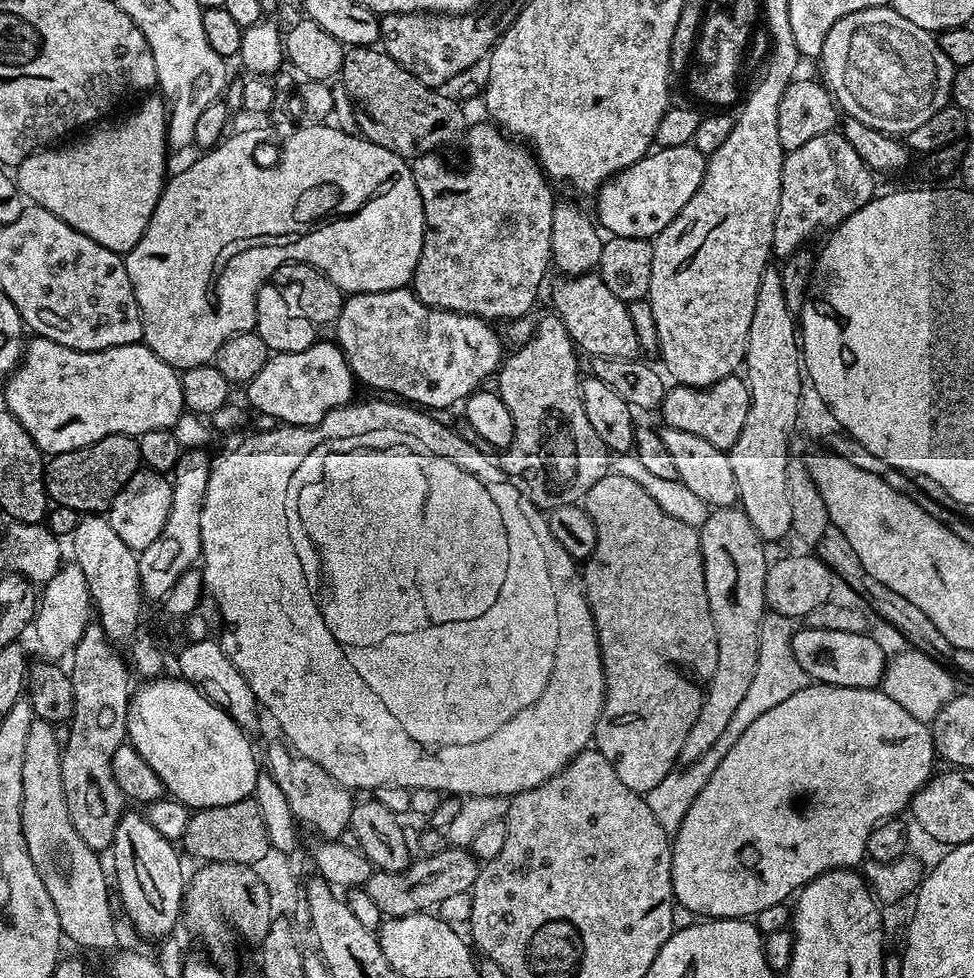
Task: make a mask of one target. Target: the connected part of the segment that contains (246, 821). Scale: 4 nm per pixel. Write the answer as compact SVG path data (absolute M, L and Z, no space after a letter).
M249 798L230 802L230 806L210 806L193 811L186 822L182 848L198 860L196 862L246 865L257 862L270 849L268 827L262 818L262 810L258 810L258 802Z

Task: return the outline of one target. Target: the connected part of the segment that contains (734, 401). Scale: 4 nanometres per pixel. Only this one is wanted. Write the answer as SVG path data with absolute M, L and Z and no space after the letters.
M739 375L722 378L709 388L684 388L681 393L680 408L663 409L663 423L667 427L686 430L686 434L698 434L698 438L706 438L710 446L718 446L725 450L732 448L734 442L738 442L738 434L742 434L742 426L746 422L746 414L750 407L747 383Z

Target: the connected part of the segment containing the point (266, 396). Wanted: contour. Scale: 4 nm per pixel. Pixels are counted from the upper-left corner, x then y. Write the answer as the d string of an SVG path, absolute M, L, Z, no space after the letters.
M321 339L306 350L269 355L266 366L246 385L248 400L262 415L270 415L281 425L310 428L322 422L330 410L353 403L352 391L358 388L340 345Z

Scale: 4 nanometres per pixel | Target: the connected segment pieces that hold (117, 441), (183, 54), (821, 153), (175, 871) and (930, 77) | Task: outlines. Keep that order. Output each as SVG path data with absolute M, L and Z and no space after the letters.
M107 435L88 447L72 451L72 458L68 458L68 507L79 515L99 515L109 510L116 495L120 493L133 475L141 469L142 463L139 454L138 441L128 435Z
M196 12L196 44L149 44L152 55L154 56L155 74L157 87L165 100L168 109L168 130L167 138L171 149L191 147L195 141L194 134L196 121L208 106L214 101L223 97L223 92L227 88L230 71L225 57L215 53L210 47L210 42L206 40L206 34L203 33L202 12Z
M833 130L826 134L818 134L818 138L810 138L810 142L798 146L792 152L787 153L782 166L782 190L780 191L780 205L778 214L774 218L774 238L772 239L772 256L787 258L805 247L804 243L811 238L815 232L831 230L850 214L862 210L877 195L877 177L866 162L858 156L850 142L841 135L839 131Z
M128 810L118 822L118 830L110 849L112 864L116 867L114 888L120 891L124 912L129 922L153 942L171 937L172 927L178 924L182 916L186 872L184 874L184 868L180 865L181 853L178 848L176 853L176 848L173 841L162 838L162 834L150 826L143 811Z
M890 6L858 10L854 14L846 14L846 18L838 18L838 22L830 26L826 42L822 42L818 64L824 67L823 83L837 105L858 122L880 132L906 134L910 130L918 130L922 122L934 118L934 114L949 107L952 100L954 66L940 49L939 39L933 33L914 26L914 22L909 22L907 18L902 18L902 14Z

